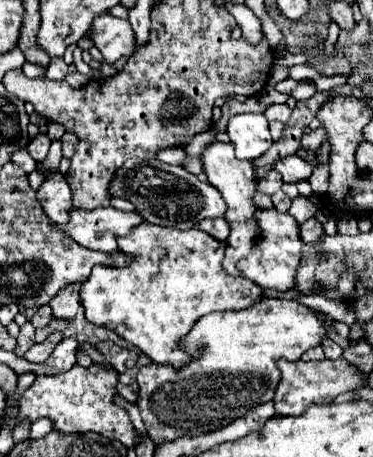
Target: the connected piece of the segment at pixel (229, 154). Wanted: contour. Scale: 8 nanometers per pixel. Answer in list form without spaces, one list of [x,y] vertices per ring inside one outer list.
[[[214,141],[202,155],[204,163],[204,173],[208,175],[208,183],[212,183],[224,197],[228,209],[224,213],[224,219],[230,225],[230,237],[228,237],[228,249],[226,249],[226,259],[224,267],[228,273],[234,275],[234,263],[232,259],[240,259],[238,255],[246,255],[246,243],[256,243],[254,239],[260,239],[260,227],[256,223],[256,211],[258,207],[254,205],[254,195],[258,191],[258,181],[254,177],[254,163],[252,161],[240,161],[234,155],[234,145],[232,143],[222,143]]]

